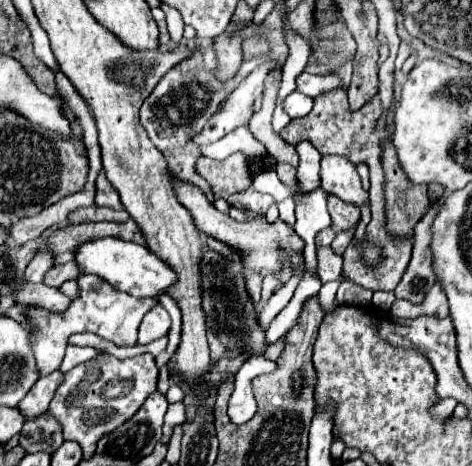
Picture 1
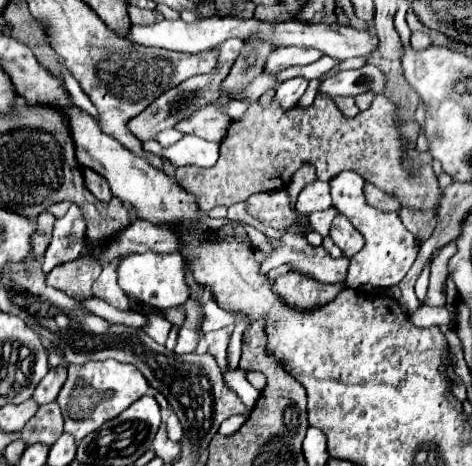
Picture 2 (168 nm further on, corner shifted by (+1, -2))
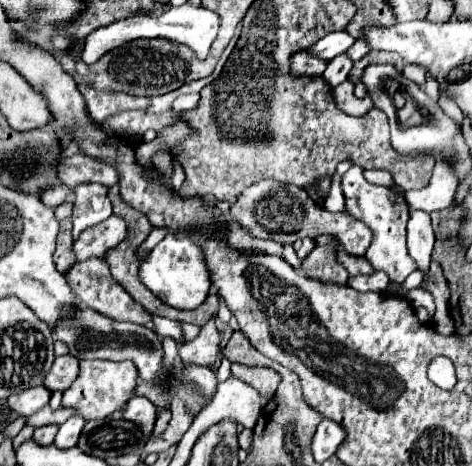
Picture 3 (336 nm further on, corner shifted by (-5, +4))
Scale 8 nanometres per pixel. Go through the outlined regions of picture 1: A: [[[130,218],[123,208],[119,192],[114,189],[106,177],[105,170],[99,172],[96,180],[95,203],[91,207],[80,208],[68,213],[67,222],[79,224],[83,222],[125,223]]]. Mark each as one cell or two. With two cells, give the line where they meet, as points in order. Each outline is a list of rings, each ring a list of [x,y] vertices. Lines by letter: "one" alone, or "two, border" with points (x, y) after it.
A: two, border (94, 204), (109, 206), (115, 210), (123, 208)

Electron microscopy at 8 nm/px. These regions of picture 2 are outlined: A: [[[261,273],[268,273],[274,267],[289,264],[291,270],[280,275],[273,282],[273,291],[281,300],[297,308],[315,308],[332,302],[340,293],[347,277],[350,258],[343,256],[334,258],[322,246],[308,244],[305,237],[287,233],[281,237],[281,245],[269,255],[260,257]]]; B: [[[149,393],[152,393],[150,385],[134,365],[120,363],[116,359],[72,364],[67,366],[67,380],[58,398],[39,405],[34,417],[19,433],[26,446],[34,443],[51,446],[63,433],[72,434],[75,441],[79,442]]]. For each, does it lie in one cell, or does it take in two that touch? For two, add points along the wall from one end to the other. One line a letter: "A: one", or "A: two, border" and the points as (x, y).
A: two, border (291, 270), (297, 270), (321, 282), (338, 283), (340, 285)
B: two, border (55, 400), (62, 415), (62, 429), (65, 432)

